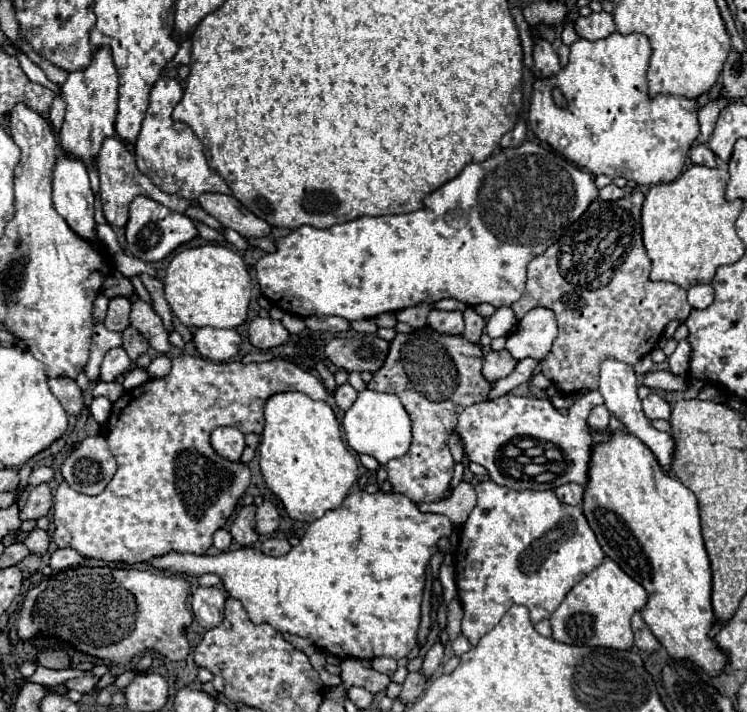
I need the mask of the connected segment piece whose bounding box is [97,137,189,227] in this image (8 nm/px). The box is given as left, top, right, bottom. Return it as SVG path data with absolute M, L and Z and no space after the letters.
M107 137L103 141L101 153L97 157L97 171L99 171L99 179L101 179L101 203L103 203L103 213L109 225L117 225L123 227L127 223L129 217L129 205L135 197L145 195L145 197L157 197L157 203L177 211L177 213L185 213L189 207L187 199L181 199L177 195L167 195L163 191L159 191L149 177L145 177L137 165L135 165L135 155L125 147L125 143L121 143L117 137Z

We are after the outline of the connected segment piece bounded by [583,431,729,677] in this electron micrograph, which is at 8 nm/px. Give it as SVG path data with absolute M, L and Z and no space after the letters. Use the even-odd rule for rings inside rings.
M615 431L611 441L597 443L593 449L589 481L585 485L583 513L605 555L647 589L649 601L641 609L641 617L657 641L667 649L669 657L675 661L689 659L711 677L721 675L729 657L717 647L713 639L709 639L709 629L715 621L711 607L711 567L701 537L697 497L693 491L689 491L673 475L667 475L659 467L649 447L643 445L637 437L625 431Z

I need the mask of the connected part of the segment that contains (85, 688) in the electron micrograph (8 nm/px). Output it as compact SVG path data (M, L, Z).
M83 675L83 677L77 677L77 679L65 681L63 687L65 687L65 689L75 689L75 691L79 691L79 693L89 693L89 691L93 691L95 683L97 683L97 677Z

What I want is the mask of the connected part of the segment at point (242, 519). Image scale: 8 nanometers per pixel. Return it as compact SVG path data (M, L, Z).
M255 505L241 507L241 511L237 513L237 517L233 521L231 535L241 547L253 545L259 539L259 535L255 533L255 509L257 509Z

